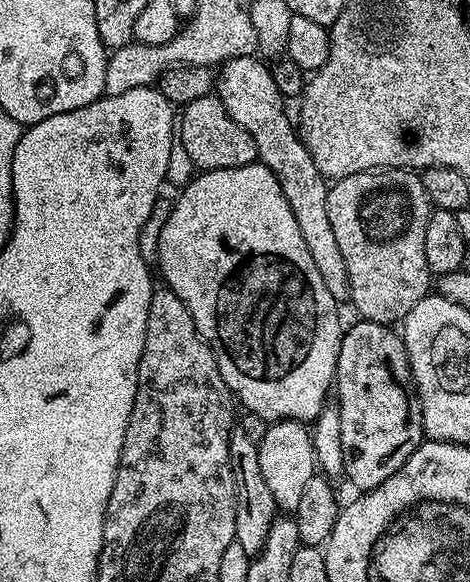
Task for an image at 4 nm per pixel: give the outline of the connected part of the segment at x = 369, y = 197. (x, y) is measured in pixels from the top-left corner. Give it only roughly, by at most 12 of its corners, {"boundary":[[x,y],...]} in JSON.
{"boundary":[[421,173],[328,189],[357,317],[398,324],[431,293]]}

